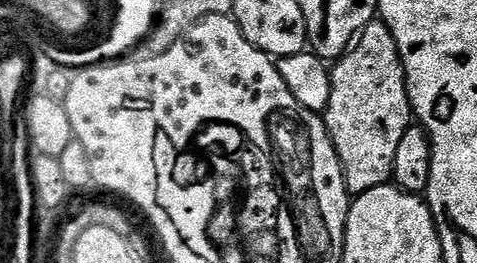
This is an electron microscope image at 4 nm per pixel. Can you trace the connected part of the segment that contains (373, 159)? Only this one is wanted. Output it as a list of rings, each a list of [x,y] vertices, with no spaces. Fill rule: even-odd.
[[[377,18],[364,27],[352,47],[331,65],[330,71],[332,85],[330,102],[322,113],[324,125],[327,126],[328,136],[336,147],[349,193],[353,197],[358,197],[366,190],[374,190],[392,180],[394,157],[402,134],[406,134],[406,130],[413,123],[414,113],[412,103],[408,101],[404,63],[394,42],[394,34],[384,25],[383,20]]]

